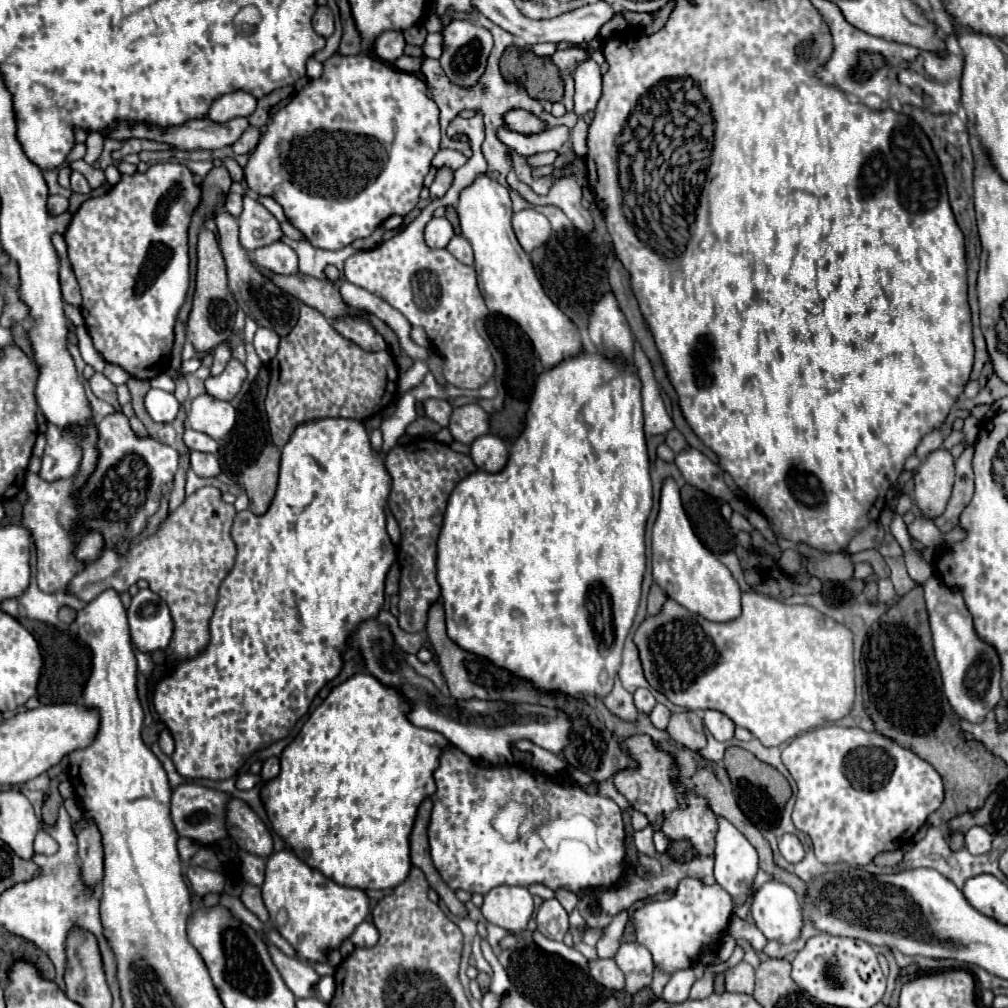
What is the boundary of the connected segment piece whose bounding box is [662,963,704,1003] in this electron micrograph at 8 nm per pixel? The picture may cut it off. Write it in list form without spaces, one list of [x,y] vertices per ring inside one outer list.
[[[694,963],[694,965],[688,967],[688,969],[676,971],[676,973],[670,977],[668,985],[664,987],[662,997],[664,997],[666,1001],[672,1001],[672,1003],[682,1003],[682,1001],[686,1001],[686,999],[688,999],[688,993],[690,993],[690,987],[694,985],[694,981],[702,977],[702,969],[704,969],[704,967],[702,967],[700,963]]]

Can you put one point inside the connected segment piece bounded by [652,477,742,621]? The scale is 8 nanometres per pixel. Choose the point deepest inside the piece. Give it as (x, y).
(689, 573)

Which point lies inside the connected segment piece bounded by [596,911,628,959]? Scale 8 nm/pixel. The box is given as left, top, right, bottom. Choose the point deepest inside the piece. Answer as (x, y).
(610, 941)

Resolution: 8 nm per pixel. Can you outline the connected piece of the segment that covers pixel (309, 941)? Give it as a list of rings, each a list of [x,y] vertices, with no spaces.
[[[288,849],[268,857],[266,879],[260,889],[272,927],[276,927],[294,947],[296,955],[308,963],[326,963],[328,951],[338,949],[368,915],[368,897],[364,891],[334,883]]]

